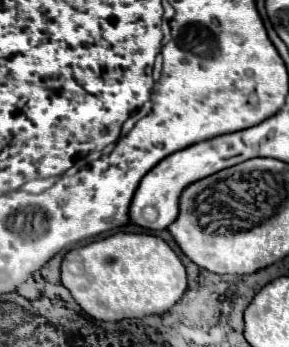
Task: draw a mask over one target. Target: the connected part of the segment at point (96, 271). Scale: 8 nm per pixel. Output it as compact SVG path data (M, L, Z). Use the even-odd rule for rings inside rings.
M116 233L100 241L76 247L68 251L62 259L62 285L72 293L74 301L84 313L100 321L122 321L122 319L142 319L146 315L166 313L186 291L186 269L178 255L170 249L166 241L154 235L138 233Z

